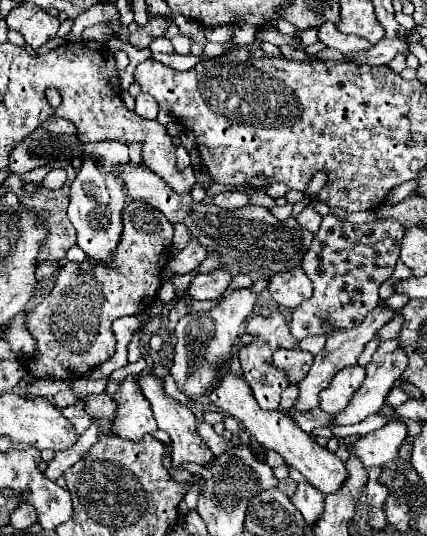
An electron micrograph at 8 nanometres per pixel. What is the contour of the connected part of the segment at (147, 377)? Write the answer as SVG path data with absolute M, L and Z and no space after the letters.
M148 371L148 373L140 375L140 377L136 377L136 383L138 383L142 395L148 399L148 403L152 407L152 413L154 413L154 419L158 423L158 429L166 431L170 435L170 439L172 439L172 463L178 467L178 465L190 463L190 461L198 463L198 465L204 465L204 463L212 461L214 459L212 451L202 443L202 439L196 433L196 417L194 417L194 413L186 405L182 405L180 401L176 401L176 399L172 399L172 397L168 397L164 393L162 379Z

